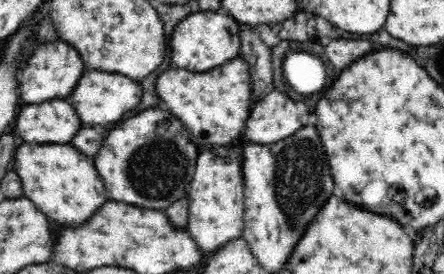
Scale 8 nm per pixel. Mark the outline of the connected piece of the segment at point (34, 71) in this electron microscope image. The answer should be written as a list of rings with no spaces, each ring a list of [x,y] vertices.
[[[52,42],[42,46],[38,50],[32,50],[32,58],[28,60],[28,66],[20,72],[20,94],[22,100],[30,104],[40,104],[44,100],[54,100],[54,98],[68,98],[72,94],[72,88],[76,88],[76,80],[80,80],[80,72],[84,72],[84,62],[80,60],[80,54],[76,48],[64,42]]]

